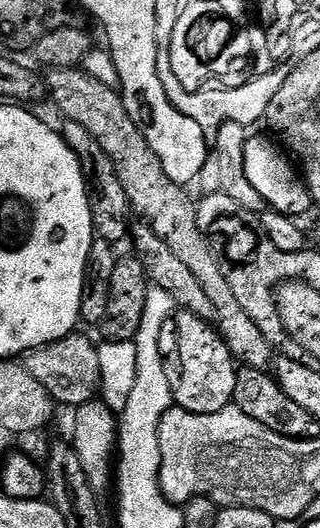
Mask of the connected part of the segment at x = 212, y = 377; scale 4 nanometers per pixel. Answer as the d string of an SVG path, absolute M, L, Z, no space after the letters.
M179 312L173 318L173 330L179 337L179 366L183 371L177 374L177 385L173 390L174 405L194 414L221 412L221 408L232 405L239 370L235 357L229 352L225 340L212 323L201 320L186 312Z

